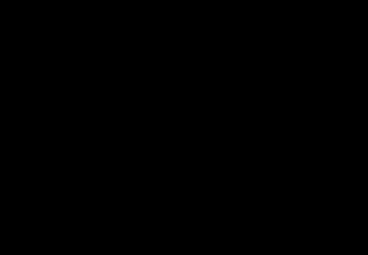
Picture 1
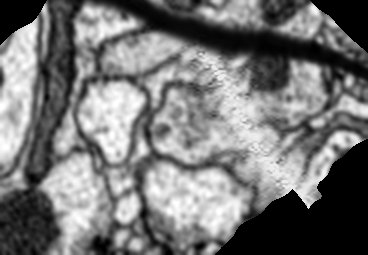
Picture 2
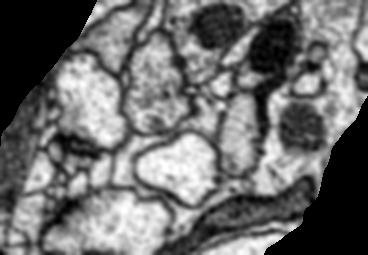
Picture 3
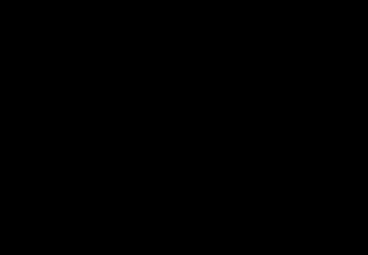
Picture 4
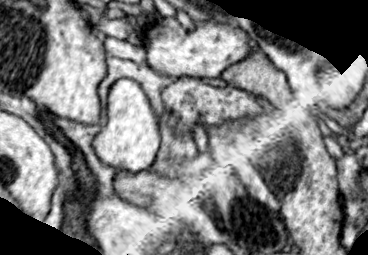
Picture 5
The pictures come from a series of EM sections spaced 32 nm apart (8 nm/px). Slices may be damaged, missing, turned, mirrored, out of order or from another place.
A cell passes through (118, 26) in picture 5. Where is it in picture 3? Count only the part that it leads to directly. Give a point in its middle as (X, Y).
(79, 185)

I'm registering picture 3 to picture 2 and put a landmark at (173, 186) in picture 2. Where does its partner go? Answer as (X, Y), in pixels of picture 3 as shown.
(108, 124)

